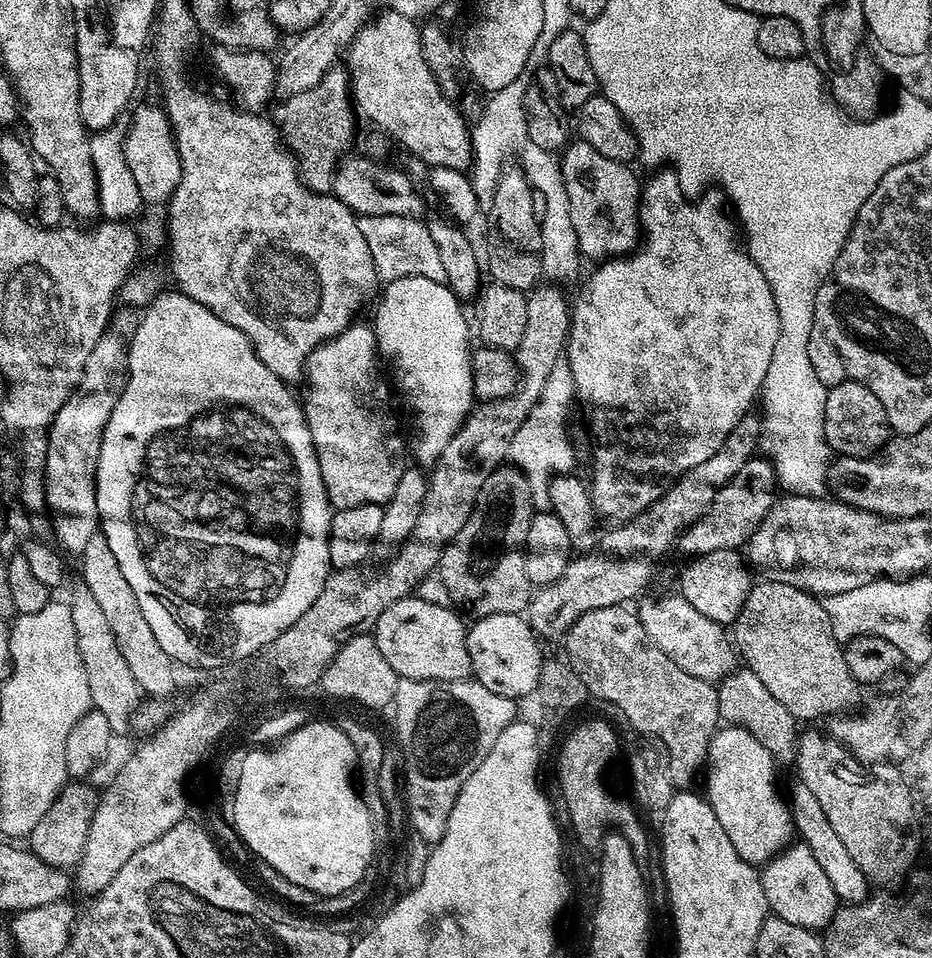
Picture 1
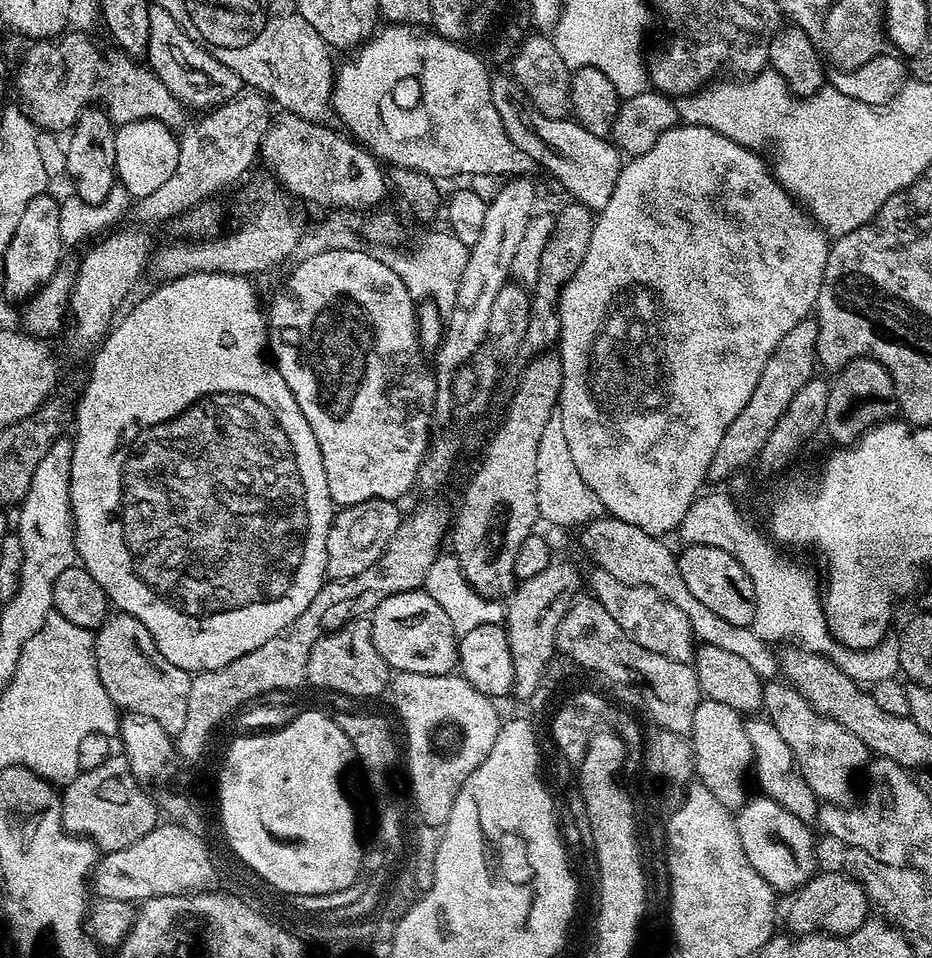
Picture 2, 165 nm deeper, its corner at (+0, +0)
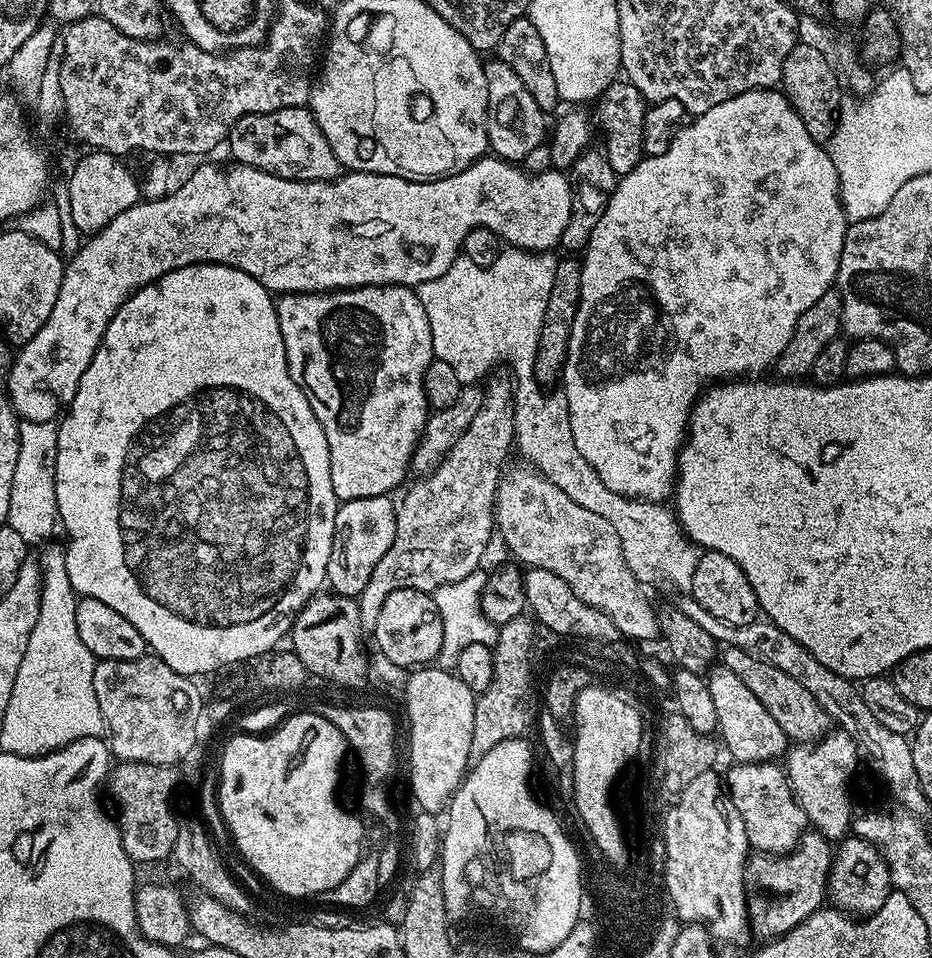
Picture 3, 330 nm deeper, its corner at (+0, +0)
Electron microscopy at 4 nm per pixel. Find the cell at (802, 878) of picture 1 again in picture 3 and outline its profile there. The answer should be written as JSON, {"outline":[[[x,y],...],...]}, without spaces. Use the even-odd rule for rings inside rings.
{"outline":[[[772,762],[766,764],[733,763],[732,769],[728,772],[728,780],[726,776],[728,797],[734,802],[734,806],[738,806],[738,814],[742,814],[742,826],[746,826],[746,838],[756,852],[775,852],[777,854],[791,852],[800,843],[801,836],[809,827],[802,806],[796,801],[791,788],[788,786],[785,769],[776,766],[778,765]]]}

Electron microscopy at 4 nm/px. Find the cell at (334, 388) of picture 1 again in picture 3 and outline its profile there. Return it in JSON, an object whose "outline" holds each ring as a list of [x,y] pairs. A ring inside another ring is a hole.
{"outline":[[[383,284],[382,286],[366,286],[365,288],[343,288],[341,292],[285,292],[276,300],[276,313],[278,314],[278,330],[282,330],[284,349],[286,350],[286,362],[288,363],[290,374],[294,378],[294,382],[298,382],[298,386],[306,394],[306,402],[310,402],[310,410],[314,410],[314,418],[318,418],[318,422],[326,434],[326,442],[330,450],[330,482],[334,482],[334,494],[336,495],[337,501],[343,502],[345,500],[353,500],[354,498],[374,498],[375,496],[386,496],[395,493],[394,490],[403,482],[404,475],[409,475],[416,443],[420,440],[420,435],[424,433],[424,424],[430,415],[426,390],[424,389],[424,379],[426,378],[426,370],[430,366],[430,362],[434,359],[432,354],[432,335],[430,334],[430,322],[426,318],[426,310],[422,306],[419,295],[413,289],[405,288],[402,284]]]}

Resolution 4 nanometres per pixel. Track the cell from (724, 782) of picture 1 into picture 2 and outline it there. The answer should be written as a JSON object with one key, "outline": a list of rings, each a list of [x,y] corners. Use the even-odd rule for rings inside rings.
{"outline":[[[707,698],[701,699],[698,710],[694,710],[694,726],[690,733],[690,743],[692,745],[692,754],[694,757],[694,772],[698,777],[699,783],[706,786],[706,790],[710,790],[710,794],[714,794],[714,798],[718,798],[718,802],[722,802],[722,806],[726,806],[730,810],[738,810],[746,802],[746,795],[744,796],[744,771],[749,771],[752,764],[752,747],[750,746],[750,738],[746,738],[746,730],[744,729],[745,717],[739,712],[735,712],[730,706],[725,706],[723,702],[714,702]]]}

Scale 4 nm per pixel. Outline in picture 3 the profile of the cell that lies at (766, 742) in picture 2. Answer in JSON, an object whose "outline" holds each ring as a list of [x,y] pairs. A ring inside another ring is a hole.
{"outline":[[[716,666],[707,673],[706,679],[710,695],[714,697],[714,711],[718,714],[716,726],[723,751],[725,748],[735,763],[766,764],[775,761],[775,756],[783,757],[787,753],[790,747],[788,735],[782,726],[778,726],[778,722],[774,722],[774,717],[767,712],[766,706],[754,698],[753,692],[743,684],[742,678],[734,674],[734,670]]]}

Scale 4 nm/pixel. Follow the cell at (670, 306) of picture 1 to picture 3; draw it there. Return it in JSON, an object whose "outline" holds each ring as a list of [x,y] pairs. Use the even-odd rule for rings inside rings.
{"outline":[[[756,88],[753,92],[738,94],[726,102],[714,106],[714,110],[706,110],[701,116],[685,123],[684,127],[672,139],[670,150],[666,150],[666,154],[645,156],[638,162],[638,166],[634,166],[634,170],[630,170],[630,174],[617,179],[614,194],[602,214],[602,218],[598,218],[598,226],[594,226],[594,234],[590,234],[588,247],[583,249],[582,252],[582,263],[580,265],[582,294],[578,302],[578,314],[574,318],[574,330],[570,334],[568,357],[562,369],[562,385],[564,384],[562,395],[568,404],[570,430],[574,436],[574,444],[578,448],[578,452],[582,454],[582,458],[594,467],[595,473],[602,478],[602,482],[606,484],[608,489],[614,490],[620,496],[630,496],[632,499],[641,499],[649,503],[661,503],[666,500],[667,495],[669,497],[673,493],[679,471],[679,452],[687,437],[691,410],[695,407],[702,392],[700,384],[712,386],[717,382],[731,381],[733,378],[748,378],[753,374],[764,374],[767,373],[764,372],[767,368],[771,369],[775,365],[777,358],[782,354],[782,350],[786,350],[786,342],[790,342],[790,338],[794,334],[794,326],[798,326],[798,318],[802,318],[802,314],[806,314],[806,310],[810,310],[810,306],[814,306],[814,302],[818,302],[818,298],[822,298],[822,294],[826,294],[835,285],[836,275],[840,269],[840,259],[842,258],[842,246],[848,233],[849,223],[848,217],[844,215],[844,203],[840,201],[840,179],[831,155],[821,145],[816,144],[814,138],[810,138],[810,134],[806,134],[806,126],[802,126],[802,118],[798,118],[794,106],[790,106],[790,102],[784,97],[783,91],[780,90]]]}

